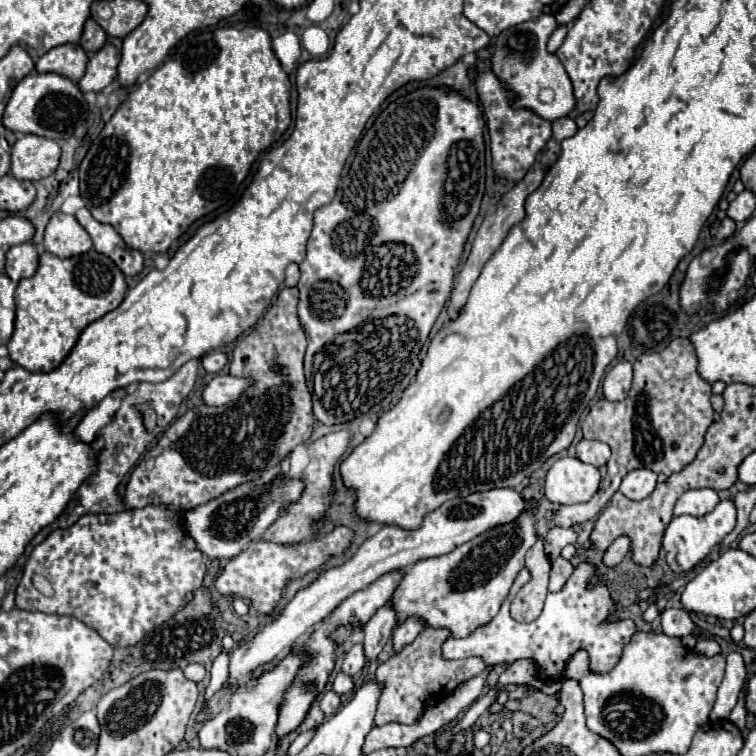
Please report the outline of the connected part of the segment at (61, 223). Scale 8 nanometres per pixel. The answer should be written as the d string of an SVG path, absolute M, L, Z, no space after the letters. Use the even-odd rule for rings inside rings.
M56 212L44 234L44 250L52 252L60 258L70 258L84 254L92 248L92 238L88 232L78 224L78 220L70 214Z

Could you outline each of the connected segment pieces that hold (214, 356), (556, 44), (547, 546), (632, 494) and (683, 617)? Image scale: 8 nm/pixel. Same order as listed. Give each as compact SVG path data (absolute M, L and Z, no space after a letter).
M220 350L210 352L210 354L206 354L206 356L202 358L204 370L206 370L206 372L212 372L212 374L218 374L218 372L226 366L226 362L228 362L228 356L226 356L224 352L220 352Z
M564 24L564 26L560 26L560 28L556 28L556 30L552 32L552 36L550 36L550 40L548 40L548 50L550 50L550 52L556 52L556 48L560 48L560 44L562 44L564 38L566 38L568 28L570 28L570 24Z
M552 528L548 536L544 538L544 550L550 560L556 560L560 556L560 550L568 544L576 544L578 534L574 528Z
M648 468L632 470L622 478L620 492L630 500L644 500L656 488L656 474Z
M670 608L670 610L664 610L662 612L662 632L666 636L688 636L688 634L694 634L696 628L694 628L694 622L690 620L690 614L686 610L676 610L676 608Z

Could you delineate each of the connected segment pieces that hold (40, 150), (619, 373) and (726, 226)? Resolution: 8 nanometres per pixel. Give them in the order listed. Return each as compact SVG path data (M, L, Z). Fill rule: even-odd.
M24 134L16 140L10 152L10 170L18 180L42 180L58 168L60 146L42 136Z
M618 362L610 368L610 372L604 378L602 392L606 400L622 400L626 398L632 384L632 364L630 362Z
M726 216L726 218L720 222L720 228L718 228L718 232L716 232L716 238L718 238L718 240L726 240L726 238L730 238L730 236L734 234L734 226L736 226L734 220Z

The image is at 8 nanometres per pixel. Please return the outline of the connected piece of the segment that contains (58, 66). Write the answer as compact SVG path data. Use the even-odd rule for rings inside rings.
M66 44L48 50L38 62L36 72L54 72L78 82L86 70L88 56L80 44Z

